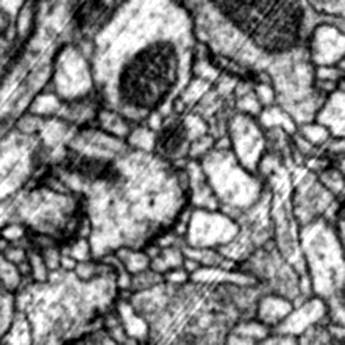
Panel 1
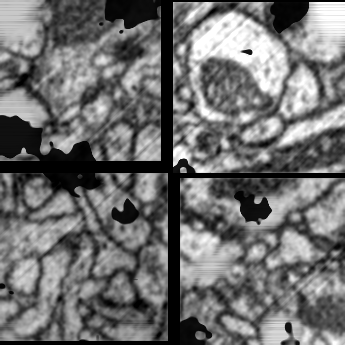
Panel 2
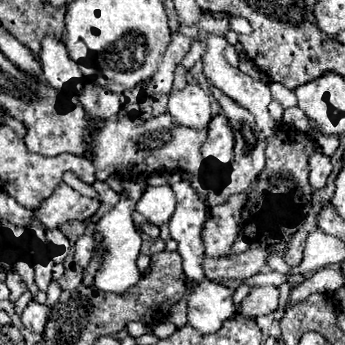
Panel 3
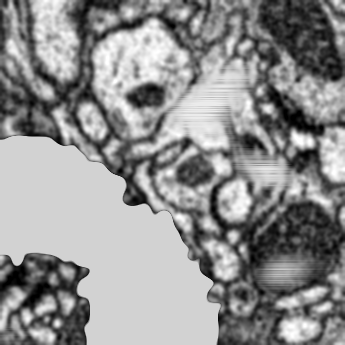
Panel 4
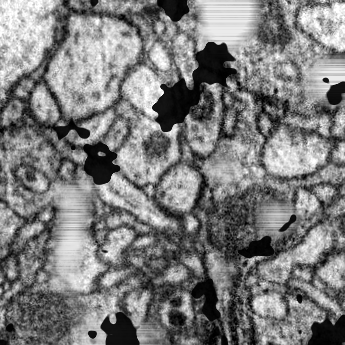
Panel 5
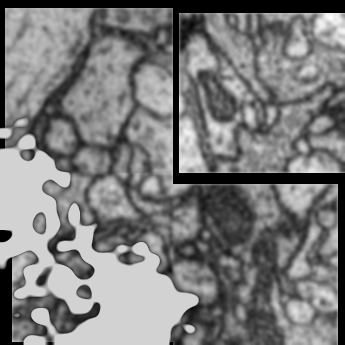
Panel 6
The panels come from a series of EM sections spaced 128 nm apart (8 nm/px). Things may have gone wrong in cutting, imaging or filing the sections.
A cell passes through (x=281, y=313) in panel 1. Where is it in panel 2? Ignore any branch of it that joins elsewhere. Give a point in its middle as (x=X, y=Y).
(x=120, y=293)

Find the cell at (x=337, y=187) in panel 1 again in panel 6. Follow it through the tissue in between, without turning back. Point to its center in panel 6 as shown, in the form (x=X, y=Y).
(x=327, y=217)

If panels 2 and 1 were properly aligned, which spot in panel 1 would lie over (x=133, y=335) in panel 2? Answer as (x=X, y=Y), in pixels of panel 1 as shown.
(x=246, y=339)

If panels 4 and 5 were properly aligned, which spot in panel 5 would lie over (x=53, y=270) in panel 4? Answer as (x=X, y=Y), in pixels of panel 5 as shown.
(x=7, y=240)

